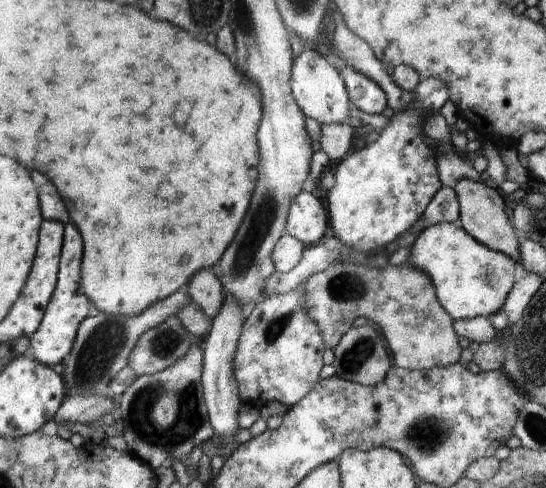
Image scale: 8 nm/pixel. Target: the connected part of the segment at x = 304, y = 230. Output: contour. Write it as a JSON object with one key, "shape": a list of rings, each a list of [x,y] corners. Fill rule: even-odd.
{"shape":[[[301,191],[290,204],[285,232],[305,247],[315,245],[329,228],[328,212],[320,199]]]}

